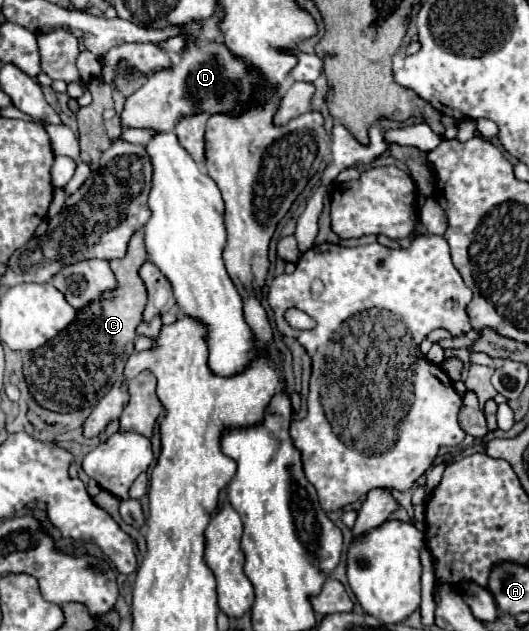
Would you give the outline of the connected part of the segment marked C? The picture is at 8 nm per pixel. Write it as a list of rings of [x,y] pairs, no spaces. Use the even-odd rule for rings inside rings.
[[[137,230],[129,242],[127,254],[121,260],[109,260],[117,282],[115,288],[77,310],[73,324],[61,330],[53,340],[23,354],[23,374],[39,406],[55,412],[75,412],[89,406],[105,386],[109,390],[111,384],[119,380],[127,358],[133,354],[135,330],[141,324],[147,302],[145,282],[139,276],[139,268],[145,262],[147,252],[143,246],[143,232]]]

